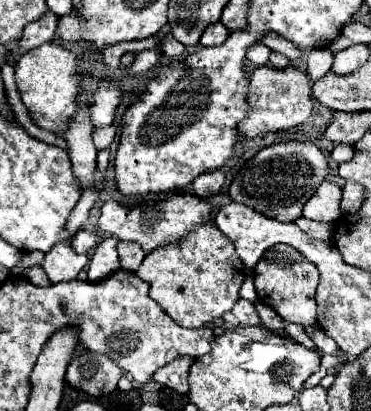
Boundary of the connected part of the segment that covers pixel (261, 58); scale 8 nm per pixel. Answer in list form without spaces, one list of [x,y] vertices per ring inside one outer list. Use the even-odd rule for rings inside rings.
[[[253,44],[249,50],[247,50],[247,58],[255,64],[255,66],[265,66],[269,62],[269,54],[271,50],[265,46],[265,44]]]

